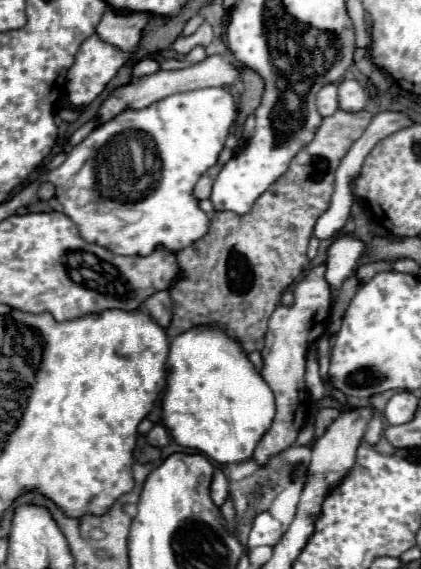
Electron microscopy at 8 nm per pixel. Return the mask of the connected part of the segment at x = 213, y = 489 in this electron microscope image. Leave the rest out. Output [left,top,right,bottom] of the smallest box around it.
[209,468,229,506]

